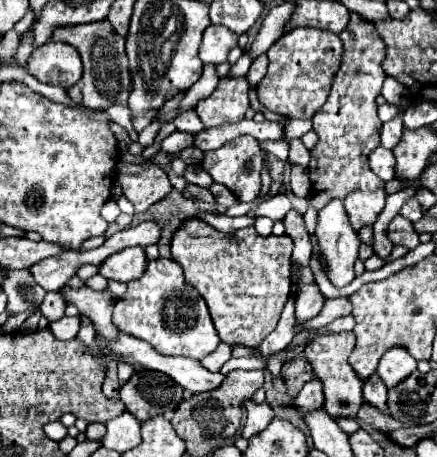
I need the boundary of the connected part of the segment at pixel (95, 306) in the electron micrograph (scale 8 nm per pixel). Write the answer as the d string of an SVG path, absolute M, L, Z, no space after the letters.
M64 286L60 290L62 298L66 304L74 304L82 314L88 314L88 318L94 322L94 328L114 340L116 338L116 328L112 324L112 302L114 302L114 296L110 292L110 288L106 290L92 290L92 288L68 288Z

